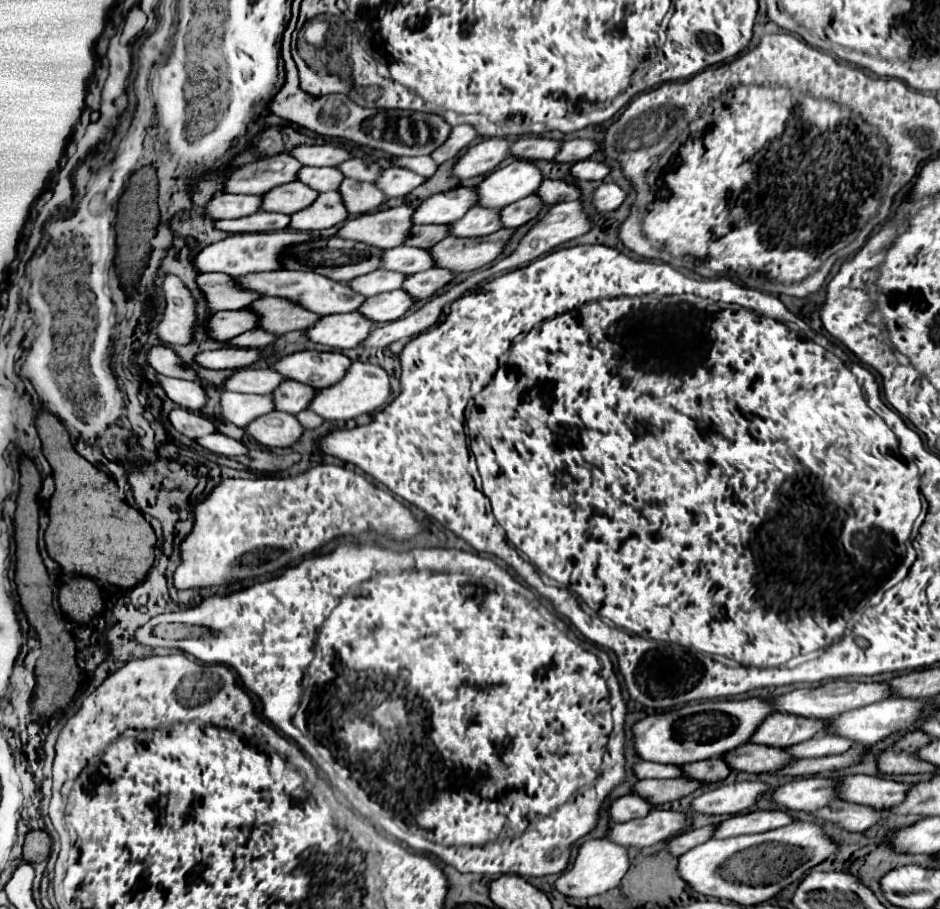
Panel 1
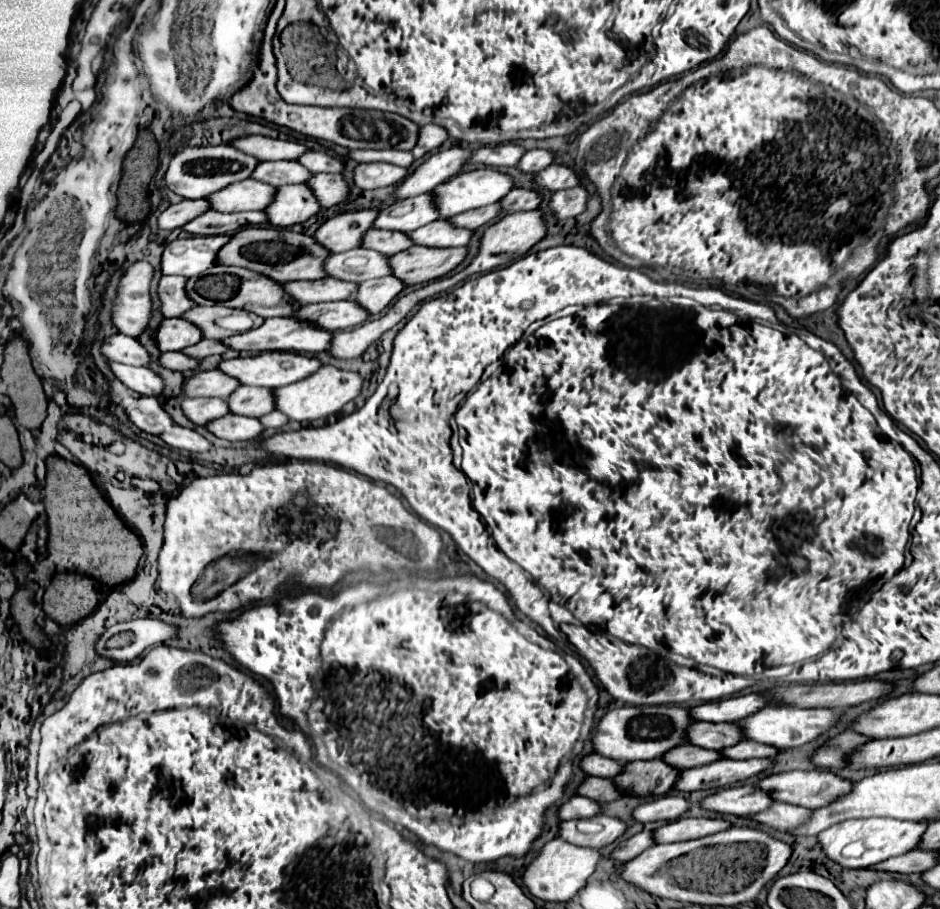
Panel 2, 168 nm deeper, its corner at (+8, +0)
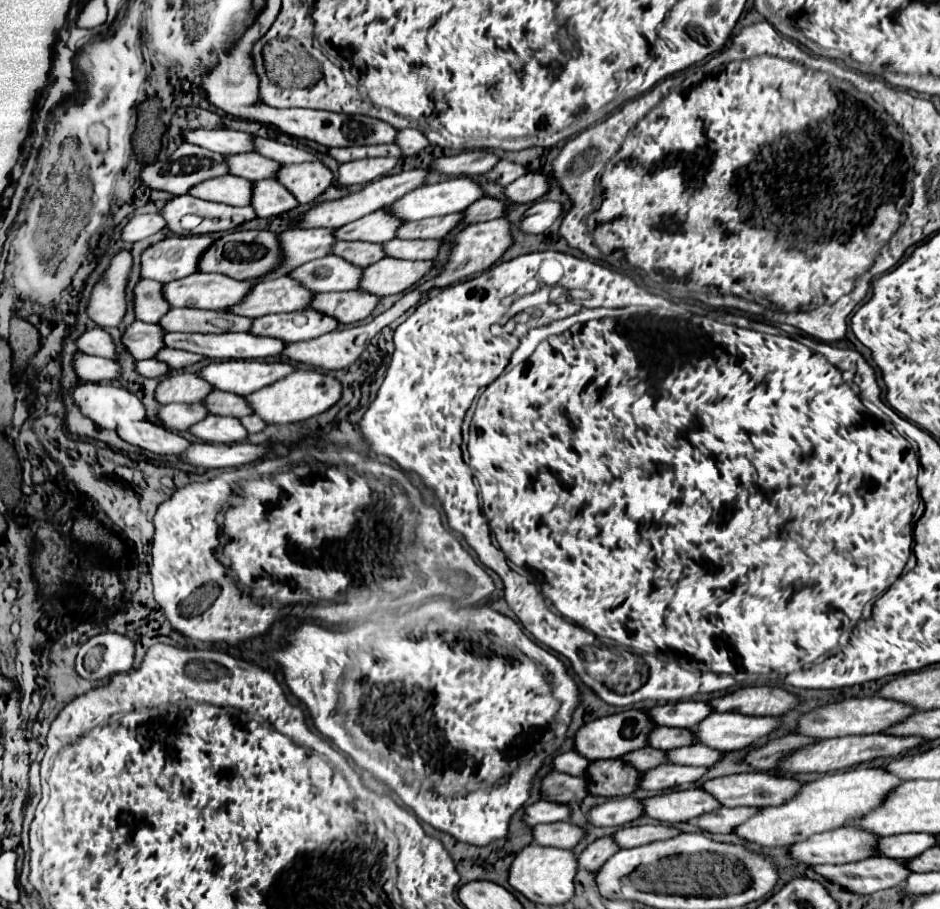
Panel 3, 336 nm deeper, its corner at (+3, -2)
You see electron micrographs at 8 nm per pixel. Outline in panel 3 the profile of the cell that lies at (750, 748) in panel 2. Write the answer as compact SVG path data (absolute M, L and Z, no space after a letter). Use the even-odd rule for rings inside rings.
M681 746L665 752L667 762L671 764L685 764L685 766L711 766L721 758L721 752L715 752L713 748L707 746Z

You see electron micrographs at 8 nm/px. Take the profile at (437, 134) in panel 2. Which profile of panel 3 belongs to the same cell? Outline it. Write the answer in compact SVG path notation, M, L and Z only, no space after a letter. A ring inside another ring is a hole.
M399 130L395 136L395 144L399 146L403 156L413 156L429 146L427 138L419 130Z

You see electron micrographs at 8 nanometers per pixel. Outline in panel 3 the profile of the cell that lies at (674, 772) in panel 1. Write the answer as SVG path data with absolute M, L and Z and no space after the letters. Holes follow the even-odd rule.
M561 752L553 758L553 770L565 772L571 776L583 776L583 772L587 770L587 764L589 764L589 760L579 756L577 752Z

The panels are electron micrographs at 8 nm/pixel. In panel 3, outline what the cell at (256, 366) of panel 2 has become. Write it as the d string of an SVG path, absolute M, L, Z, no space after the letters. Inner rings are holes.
M223 360L209 362L197 374L213 388L247 396L275 380L291 374L295 368L289 362L259 362L259 360Z

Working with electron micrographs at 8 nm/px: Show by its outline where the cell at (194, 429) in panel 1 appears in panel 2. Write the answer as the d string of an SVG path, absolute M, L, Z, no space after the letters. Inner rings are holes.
M142 396L140 400L132 400L126 406L126 414L136 428L150 432L150 434L162 434L164 430L176 424L156 398Z

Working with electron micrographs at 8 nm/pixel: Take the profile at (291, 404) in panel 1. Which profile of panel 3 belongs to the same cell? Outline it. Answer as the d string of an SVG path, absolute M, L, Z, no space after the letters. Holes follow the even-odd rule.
M213 390L205 396L203 406L209 410L209 414L215 416L247 416L251 414L251 408L247 408L247 402L243 400L243 396L235 396L231 392L221 392L221 390Z

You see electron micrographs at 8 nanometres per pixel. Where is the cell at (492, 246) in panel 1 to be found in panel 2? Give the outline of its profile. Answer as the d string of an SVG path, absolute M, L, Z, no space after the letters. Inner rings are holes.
M412 246L410 250L390 256L394 276L406 284L422 284L450 274L466 258L468 248L428 248Z

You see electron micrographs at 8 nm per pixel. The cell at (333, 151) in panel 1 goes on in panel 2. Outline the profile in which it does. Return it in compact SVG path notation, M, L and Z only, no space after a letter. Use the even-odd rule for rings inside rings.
M246 136L232 142L234 148L258 158L258 160L298 160L310 148L298 142L278 140L278 138L266 138L266 136Z

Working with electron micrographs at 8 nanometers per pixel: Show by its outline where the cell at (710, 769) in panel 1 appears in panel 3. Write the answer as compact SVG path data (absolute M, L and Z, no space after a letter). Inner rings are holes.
M595 760L585 772L587 792L591 796L603 798L629 796L637 790L637 778L639 772L635 768L629 768L629 764L623 764L621 760Z

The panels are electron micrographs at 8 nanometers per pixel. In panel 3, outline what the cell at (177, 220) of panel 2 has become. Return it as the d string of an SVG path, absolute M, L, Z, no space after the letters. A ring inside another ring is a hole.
M159 214L133 216L125 224L125 228L121 230L121 240L123 242L137 242L137 240L143 240L143 238L147 238L153 232L159 232L163 228L165 228L165 220Z

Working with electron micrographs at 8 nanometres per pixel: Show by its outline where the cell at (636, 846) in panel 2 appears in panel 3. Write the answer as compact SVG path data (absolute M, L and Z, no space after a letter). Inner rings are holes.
M597 838L593 840L579 856L577 856L577 862L579 862L579 868L585 868L589 872L597 872L599 866L603 866L603 862L615 854L615 842L609 838Z

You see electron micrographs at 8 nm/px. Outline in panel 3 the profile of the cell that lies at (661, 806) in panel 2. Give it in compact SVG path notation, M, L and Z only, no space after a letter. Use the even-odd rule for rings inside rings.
M639 796L627 798L611 798L605 804L593 806L587 812L587 822L591 826L623 826L635 818L639 818Z

